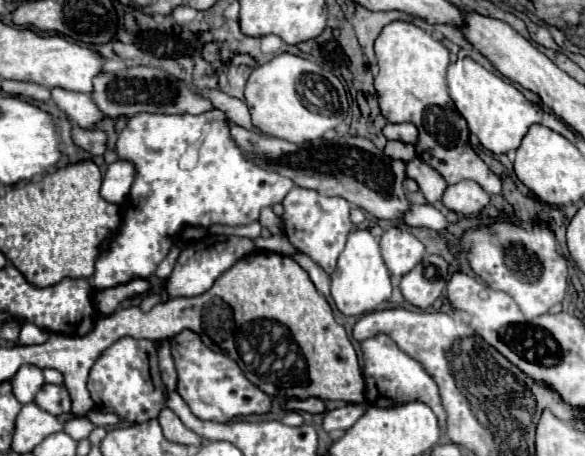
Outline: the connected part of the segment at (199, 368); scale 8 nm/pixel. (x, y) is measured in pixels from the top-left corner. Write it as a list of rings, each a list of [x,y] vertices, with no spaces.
[[[182,331],[170,339],[172,359],[178,373],[178,395],[188,403],[190,411],[204,421],[230,421],[242,415],[260,415],[270,411],[270,397],[252,385],[234,359],[226,353],[210,351],[194,331]]]

